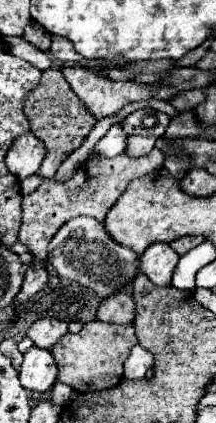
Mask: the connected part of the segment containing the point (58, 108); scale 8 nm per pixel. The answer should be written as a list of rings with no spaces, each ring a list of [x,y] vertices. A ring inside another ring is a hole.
[[[46,69],[42,73],[42,79],[40,79],[38,87],[28,93],[24,107],[26,107],[24,113],[26,113],[28,121],[30,121],[34,137],[38,137],[48,149],[48,155],[42,161],[42,165],[40,165],[36,175],[42,177],[42,179],[54,179],[54,175],[56,175],[56,171],[60,167],[62,153],[78,149],[82,139],[88,135],[90,127],[96,123],[96,119],[86,111],[84,103],[70,89],[70,85],[64,79],[60,69]]]

